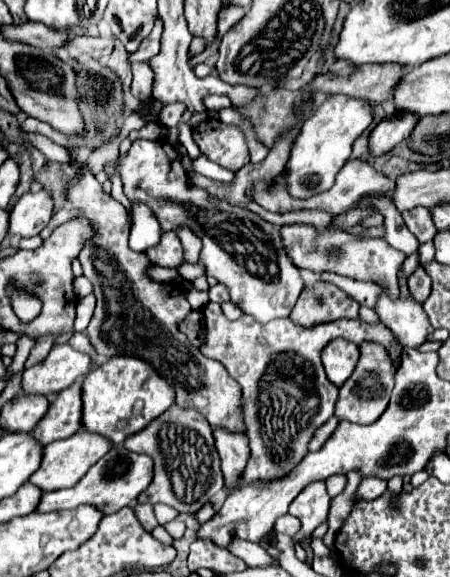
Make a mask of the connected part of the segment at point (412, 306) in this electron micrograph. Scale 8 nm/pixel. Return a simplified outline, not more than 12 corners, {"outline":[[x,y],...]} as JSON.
{"outline":[[382,292],[374,310],[404,348],[420,348],[434,332],[412,298]]}

